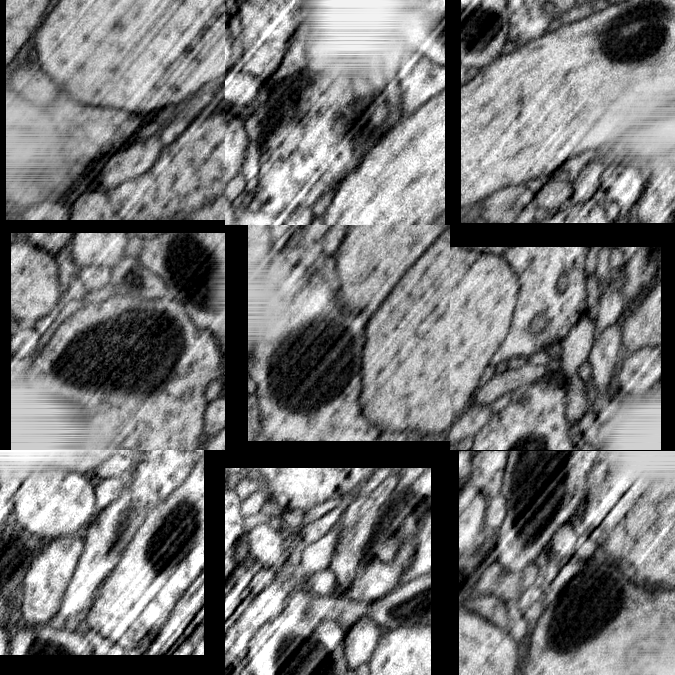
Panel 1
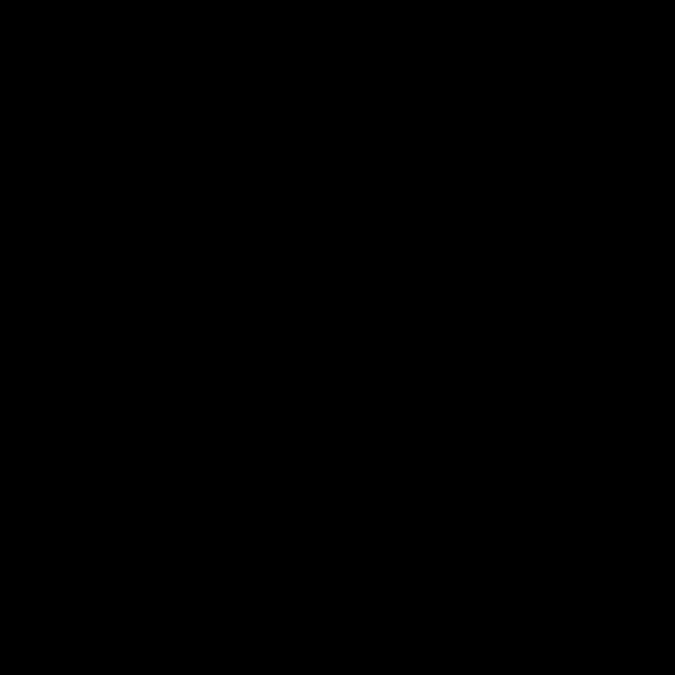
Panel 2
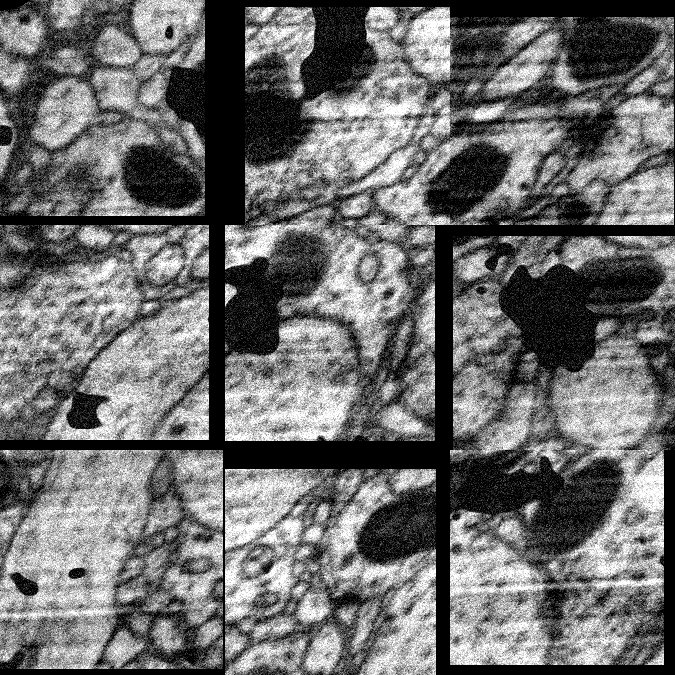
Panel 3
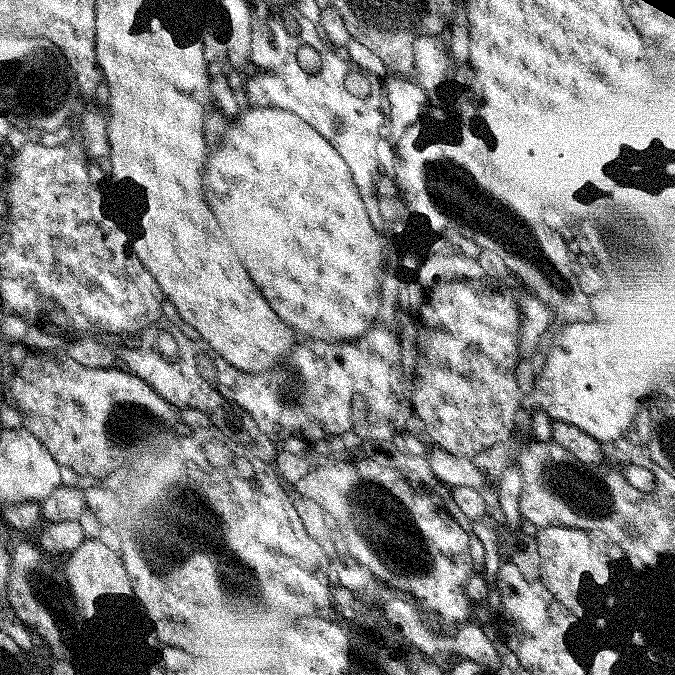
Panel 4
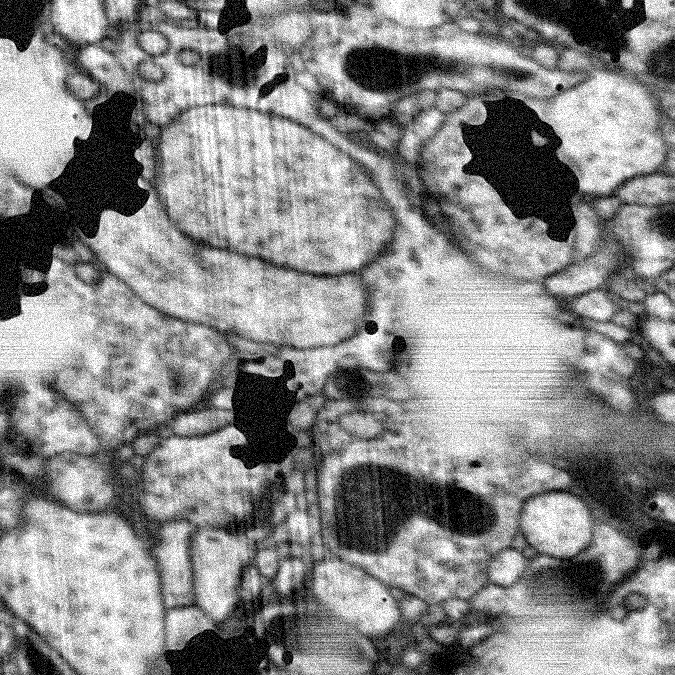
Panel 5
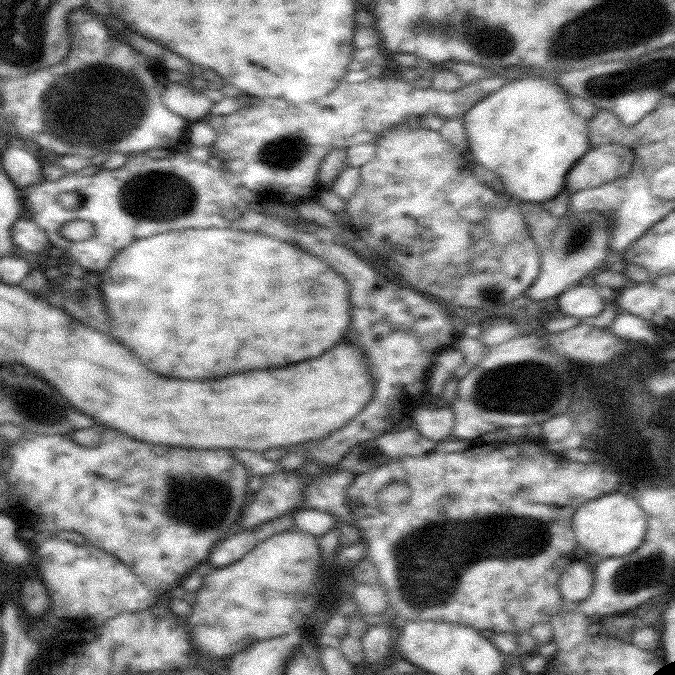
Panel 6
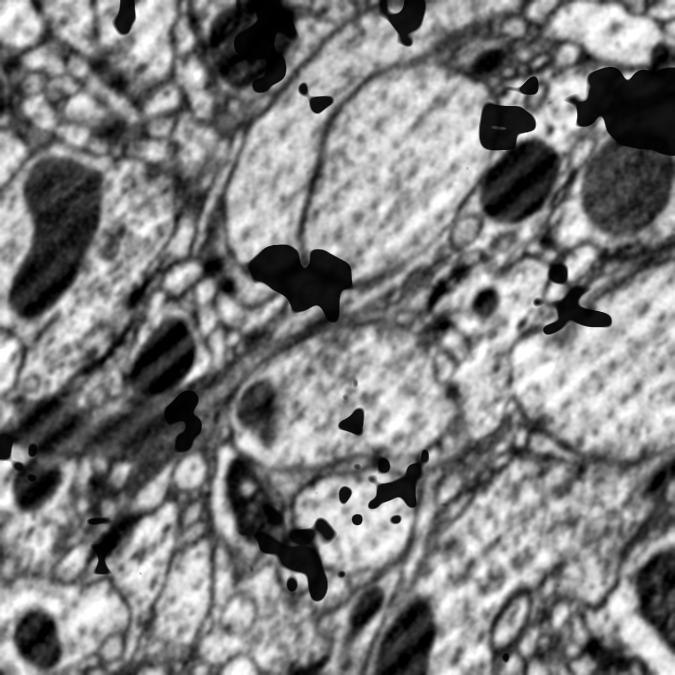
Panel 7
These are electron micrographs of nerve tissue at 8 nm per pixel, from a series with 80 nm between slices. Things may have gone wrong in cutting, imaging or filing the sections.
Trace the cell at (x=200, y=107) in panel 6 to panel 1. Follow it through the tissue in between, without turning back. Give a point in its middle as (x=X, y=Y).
(x=641, y=369)

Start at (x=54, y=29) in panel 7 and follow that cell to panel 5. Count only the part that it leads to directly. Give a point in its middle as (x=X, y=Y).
(x=173, y=554)

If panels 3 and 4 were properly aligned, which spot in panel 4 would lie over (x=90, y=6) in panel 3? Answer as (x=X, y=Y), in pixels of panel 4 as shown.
(x=19, y=571)

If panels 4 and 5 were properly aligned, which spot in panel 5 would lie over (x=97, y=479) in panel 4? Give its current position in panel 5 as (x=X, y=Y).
(x=281, y=515)

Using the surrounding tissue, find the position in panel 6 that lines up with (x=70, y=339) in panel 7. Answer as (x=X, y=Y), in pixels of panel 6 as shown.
(x=542, y=481)

